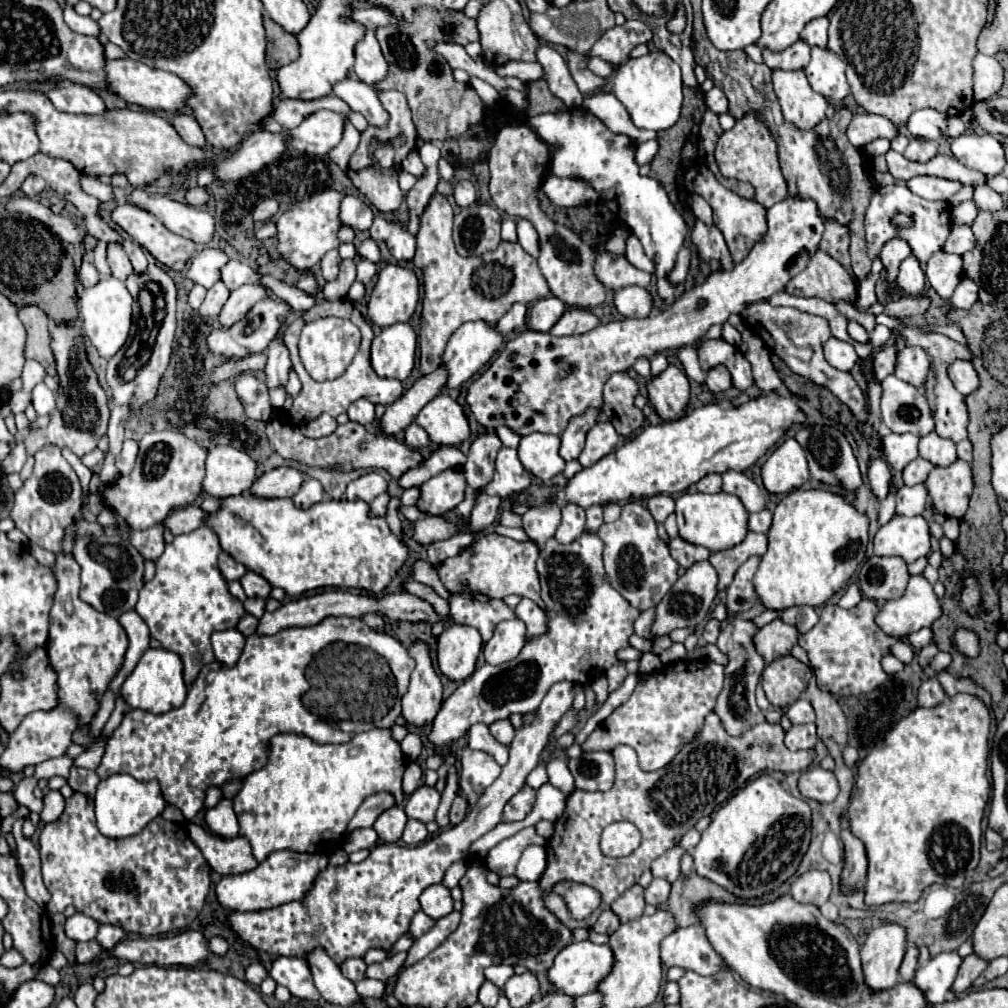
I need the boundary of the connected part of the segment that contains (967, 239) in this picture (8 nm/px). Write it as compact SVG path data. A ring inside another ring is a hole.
M954 226L946 244L944 244L944 252L954 252L954 254L964 254L968 250L972 250L976 246L976 238L970 226Z

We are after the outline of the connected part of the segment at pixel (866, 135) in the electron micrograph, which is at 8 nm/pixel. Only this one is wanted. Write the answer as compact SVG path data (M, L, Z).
M856 114L852 118L852 122L848 124L848 140L852 146L856 148L864 148L866 144L870 144L876 138L896 138L898 136L898 128L876 114Z

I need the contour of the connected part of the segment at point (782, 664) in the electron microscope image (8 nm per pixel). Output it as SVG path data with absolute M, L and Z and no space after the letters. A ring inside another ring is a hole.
M782 656L768 664L762 672L762 686L766 698L776 708L786 708L800 698L812 678L810 666L802 664L794 656Z

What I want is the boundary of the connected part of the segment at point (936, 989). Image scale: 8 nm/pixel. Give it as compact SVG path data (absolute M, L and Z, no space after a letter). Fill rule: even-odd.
M942 952L932 958L926 966L918 968L912 984L922 990L930 1006L946 1002L950 996L950 986L956 978L962 958L956 952Z

